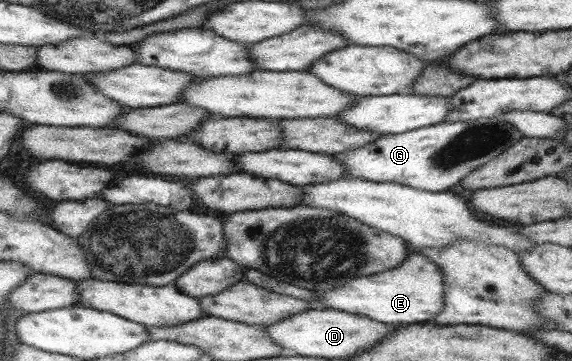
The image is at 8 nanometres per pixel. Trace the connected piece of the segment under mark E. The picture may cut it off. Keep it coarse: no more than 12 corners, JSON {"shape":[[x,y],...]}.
{"shape":[[435,263],[395,268],[317,292],[311,308],[383,324],[434,320],[445,304]]}

